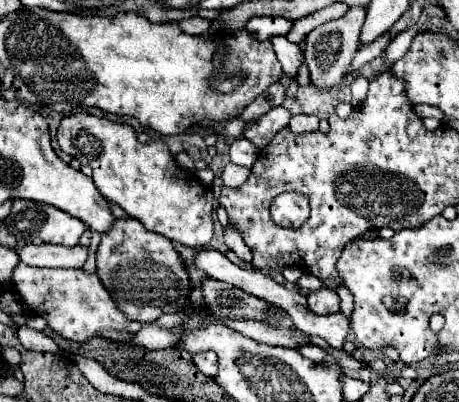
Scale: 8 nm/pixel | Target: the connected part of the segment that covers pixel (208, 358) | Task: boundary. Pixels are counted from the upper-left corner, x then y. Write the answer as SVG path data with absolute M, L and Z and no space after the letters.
M200 352L200 354L194 354L192 356L196 368L206 374L206 376L216 376L218 372L218 362L216 362L216 354L212 352Z

